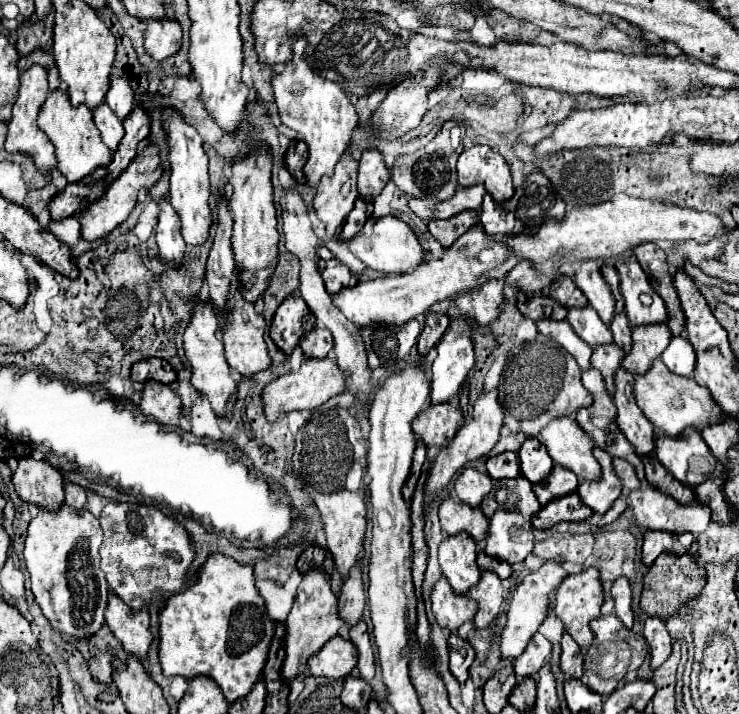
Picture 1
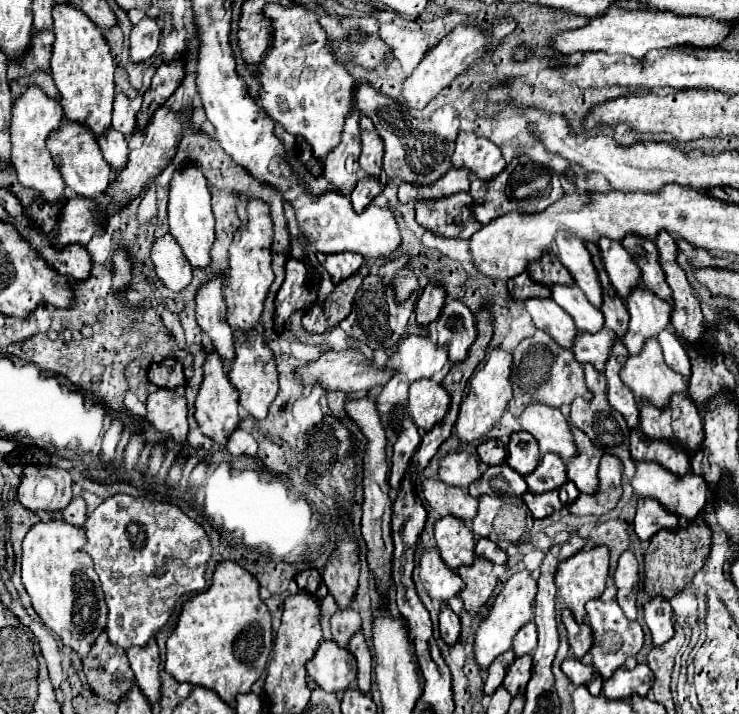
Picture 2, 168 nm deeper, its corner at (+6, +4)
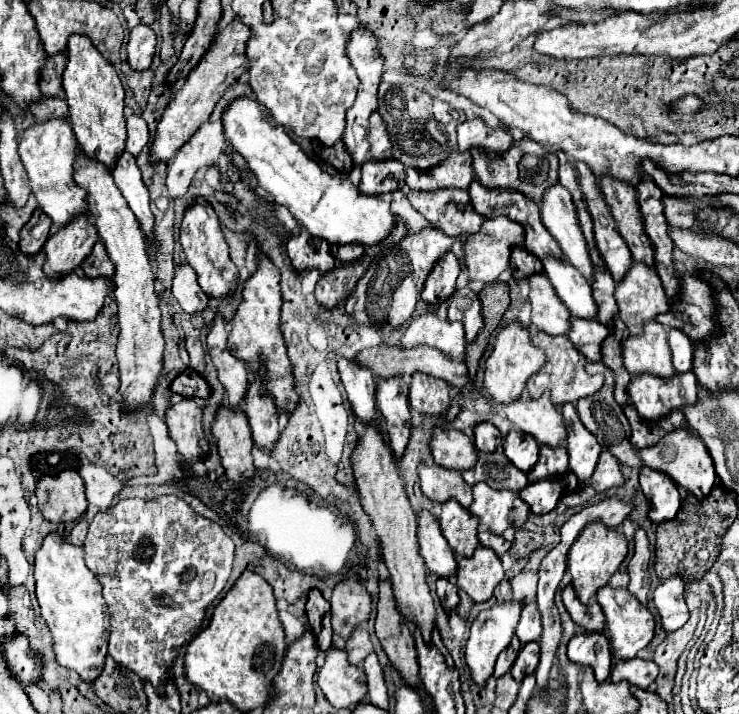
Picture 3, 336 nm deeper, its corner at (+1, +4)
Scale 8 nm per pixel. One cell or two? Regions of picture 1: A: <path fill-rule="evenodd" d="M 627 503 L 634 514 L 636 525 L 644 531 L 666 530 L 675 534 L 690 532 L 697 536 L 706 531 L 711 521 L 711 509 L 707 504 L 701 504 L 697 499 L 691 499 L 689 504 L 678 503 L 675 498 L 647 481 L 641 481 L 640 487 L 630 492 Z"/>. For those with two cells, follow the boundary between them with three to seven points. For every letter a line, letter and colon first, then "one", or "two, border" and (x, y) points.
A: one

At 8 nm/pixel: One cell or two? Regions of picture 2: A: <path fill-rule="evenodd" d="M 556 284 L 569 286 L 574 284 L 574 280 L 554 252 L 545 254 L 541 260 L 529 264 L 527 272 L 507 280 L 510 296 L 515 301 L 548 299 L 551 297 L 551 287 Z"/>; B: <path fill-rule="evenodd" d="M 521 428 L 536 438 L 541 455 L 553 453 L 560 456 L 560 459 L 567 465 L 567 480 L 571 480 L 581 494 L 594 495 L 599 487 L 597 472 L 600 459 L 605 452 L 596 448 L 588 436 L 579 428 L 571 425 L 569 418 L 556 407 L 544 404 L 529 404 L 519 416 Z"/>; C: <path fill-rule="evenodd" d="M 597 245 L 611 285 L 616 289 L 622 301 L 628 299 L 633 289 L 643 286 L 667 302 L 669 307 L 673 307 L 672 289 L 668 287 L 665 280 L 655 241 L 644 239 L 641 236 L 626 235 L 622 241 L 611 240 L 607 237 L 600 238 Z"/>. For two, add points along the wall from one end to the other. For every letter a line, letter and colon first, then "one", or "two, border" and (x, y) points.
A: two, border (527, 271), (534, 281), (550, 288)
B: two, border (571, 425), (576, 454), (565, 463)
C: two, border (621, 241), (621, 245), (632, 256), (633, 261), (639, 268), (642, 285)

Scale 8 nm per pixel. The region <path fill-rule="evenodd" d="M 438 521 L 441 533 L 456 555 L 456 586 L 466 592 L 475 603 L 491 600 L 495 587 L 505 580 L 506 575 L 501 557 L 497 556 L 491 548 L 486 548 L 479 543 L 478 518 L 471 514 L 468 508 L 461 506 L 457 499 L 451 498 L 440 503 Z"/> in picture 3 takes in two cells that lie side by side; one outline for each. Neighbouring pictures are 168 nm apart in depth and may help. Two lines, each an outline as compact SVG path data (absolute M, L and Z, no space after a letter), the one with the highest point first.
M451 498L440 503L438 521L441 533L455 555L470 557L480 544L478 518L457 499Z
M481 544L470 557L456 555L456 586L474 602L491 600L495 587L505 580L501 557Z

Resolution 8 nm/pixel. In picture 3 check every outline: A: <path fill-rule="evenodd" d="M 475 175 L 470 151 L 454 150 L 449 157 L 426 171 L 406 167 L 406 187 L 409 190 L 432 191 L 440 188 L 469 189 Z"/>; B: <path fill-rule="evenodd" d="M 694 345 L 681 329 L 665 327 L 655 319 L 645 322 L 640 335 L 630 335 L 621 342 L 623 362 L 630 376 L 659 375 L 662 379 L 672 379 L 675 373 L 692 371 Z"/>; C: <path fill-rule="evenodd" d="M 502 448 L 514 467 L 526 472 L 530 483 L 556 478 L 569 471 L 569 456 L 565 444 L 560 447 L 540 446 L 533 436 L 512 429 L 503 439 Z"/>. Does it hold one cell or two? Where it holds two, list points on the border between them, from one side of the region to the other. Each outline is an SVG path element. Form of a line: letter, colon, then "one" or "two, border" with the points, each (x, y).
A: one
B: two, border (669, 328), (667, 331), (667, 343), (671, 354), (671, 362), (676, 372)
C: two, border (540, 446), (538, 448), (538, 458), (528, 472)

